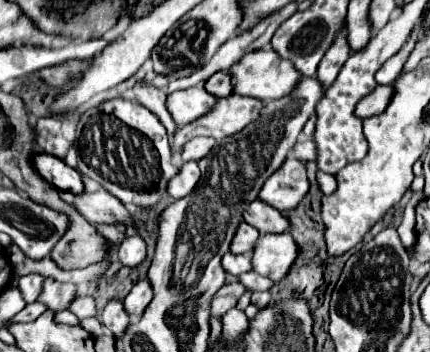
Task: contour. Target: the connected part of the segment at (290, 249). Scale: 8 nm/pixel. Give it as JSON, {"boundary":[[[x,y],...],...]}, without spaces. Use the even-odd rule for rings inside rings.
{"boundary":[[[289,232],[265,234],[259,238],[253,250],[253,268],[261,276],[279,282],[287,276],[287,270],[291,270],[297,256],[299,246],[295,246],[295,240],[291,238]]]}

